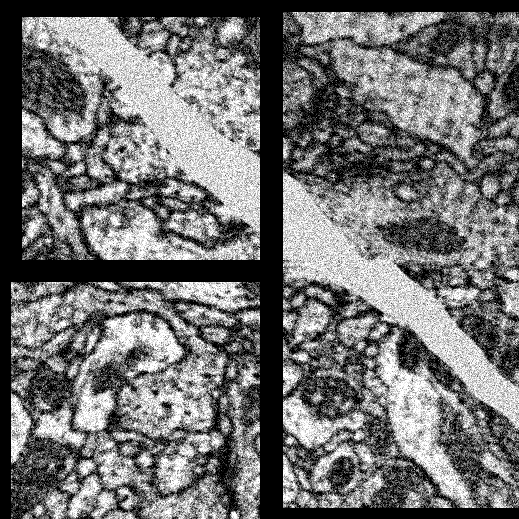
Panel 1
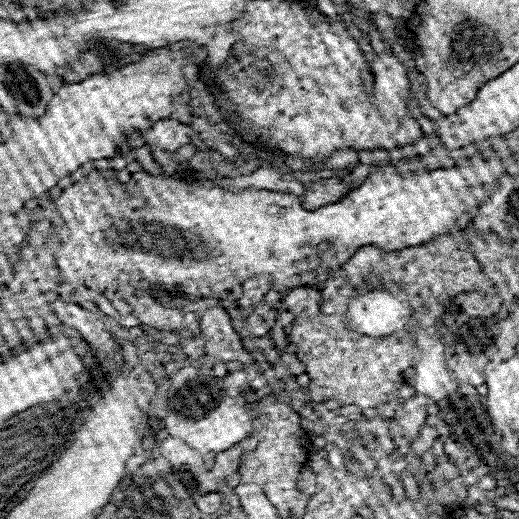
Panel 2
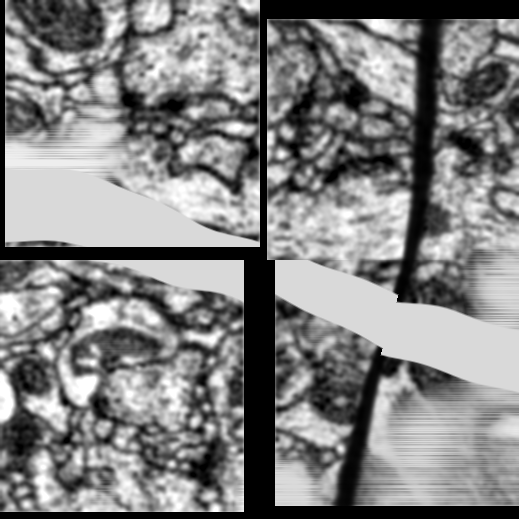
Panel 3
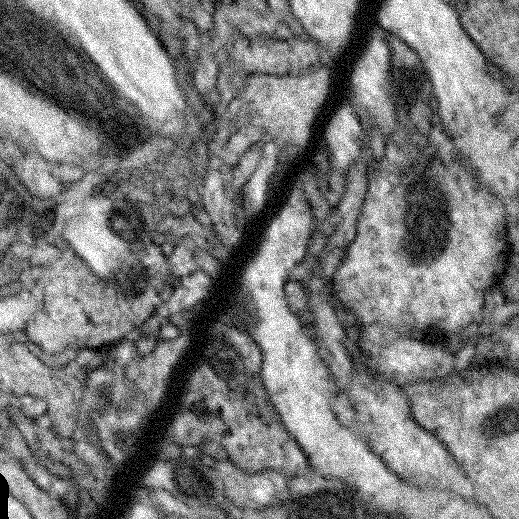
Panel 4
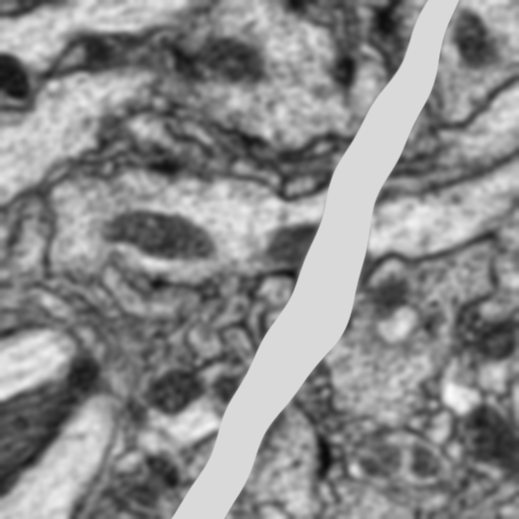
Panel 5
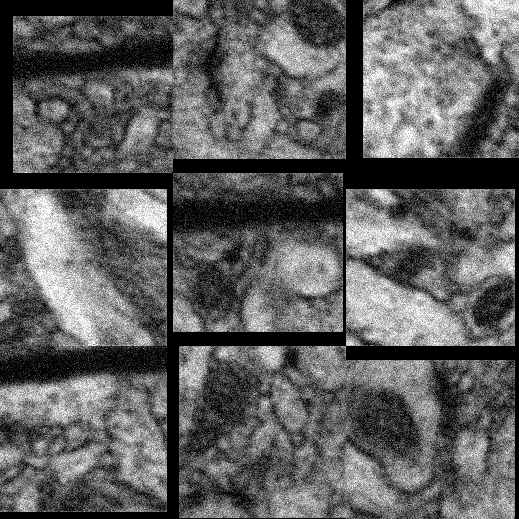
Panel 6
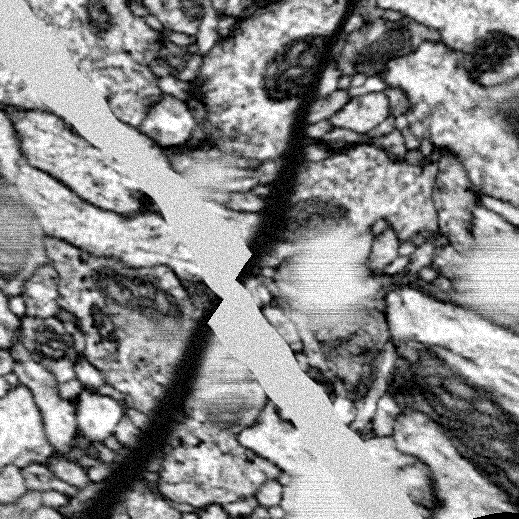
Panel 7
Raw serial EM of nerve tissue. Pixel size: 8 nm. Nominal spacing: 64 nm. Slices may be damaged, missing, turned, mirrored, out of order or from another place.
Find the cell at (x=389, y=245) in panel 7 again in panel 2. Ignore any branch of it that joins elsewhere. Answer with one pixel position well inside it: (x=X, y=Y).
(x=154, y=315)

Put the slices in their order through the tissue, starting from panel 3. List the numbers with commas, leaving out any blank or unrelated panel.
3, 1, 6, 2, 5, 4, 7

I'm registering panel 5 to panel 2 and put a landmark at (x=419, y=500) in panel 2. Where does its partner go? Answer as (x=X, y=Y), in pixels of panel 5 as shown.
(x=449, y=516)

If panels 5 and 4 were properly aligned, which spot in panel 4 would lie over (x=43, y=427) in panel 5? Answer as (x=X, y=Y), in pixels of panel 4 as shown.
(x=68, y=93)

